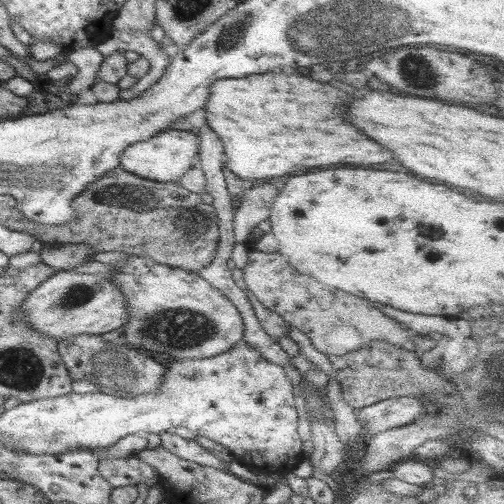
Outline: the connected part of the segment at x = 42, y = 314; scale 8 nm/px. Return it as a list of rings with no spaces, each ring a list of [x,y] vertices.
[[[58,271],[49,276],[44,282],[26,297],[22,303],[22,320],[45,338],[50,337],[55,343],[69,341],[75,334],[104,334],[114,329],[120,329],[130,320],[127,300],[120,294],[120,289],[110,279],[101,274],[86,274],[76,271]]]

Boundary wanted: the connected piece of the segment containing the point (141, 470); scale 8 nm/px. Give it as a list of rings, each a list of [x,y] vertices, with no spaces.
[[[136,454],[120,460],[99,460],[98,472],[112,488],[140,483],[151,488],[159,486],[160,482],[156,470],[142,462]]]

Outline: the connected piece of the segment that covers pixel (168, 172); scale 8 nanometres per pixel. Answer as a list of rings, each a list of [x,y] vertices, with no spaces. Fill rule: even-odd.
[[[169,129],[158,133],[150,141],[138,142],[123,150],[121,167],[140,178],[176,183],[193,167],[193,162],[199,153],[198,144],[199,139],[190,134],[190,131]]]

